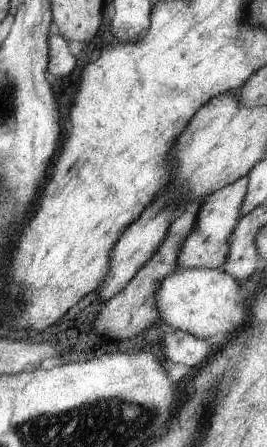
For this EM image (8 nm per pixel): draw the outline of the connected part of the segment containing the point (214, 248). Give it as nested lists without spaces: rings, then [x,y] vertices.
[[[248,176],[208,195],[196,208],[198,219],[190,235],[184,239],[178,254],[178,266],[184,269],[220,269],[229,251],[229,238],[240,220],[240,209],[248,192]]]

